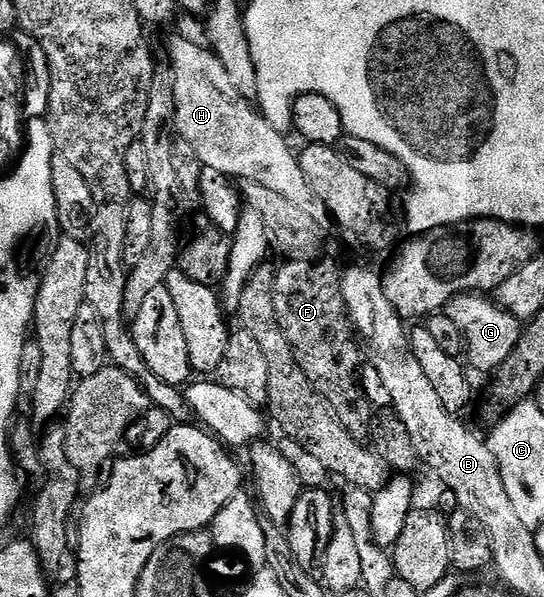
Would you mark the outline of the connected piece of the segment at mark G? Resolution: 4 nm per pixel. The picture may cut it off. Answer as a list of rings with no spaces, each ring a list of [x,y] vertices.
[[[484,294],[456,296],[449,304],[444,305],[442,312],[457,324],[458,330],[462,330],[466,364],[473,373],[495,373],[502,366],[502,362],[506,362],[506,358],[514,354],[522,335],[522,322],[500,307],[495,299]]]

